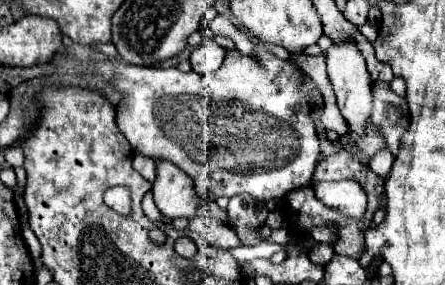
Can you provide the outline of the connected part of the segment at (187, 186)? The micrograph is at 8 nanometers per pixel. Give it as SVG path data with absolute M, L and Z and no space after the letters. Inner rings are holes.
M157 163L157 179L153 183L153 197L157 209L167 217L193 217L199 205L193 181L173 163Z

